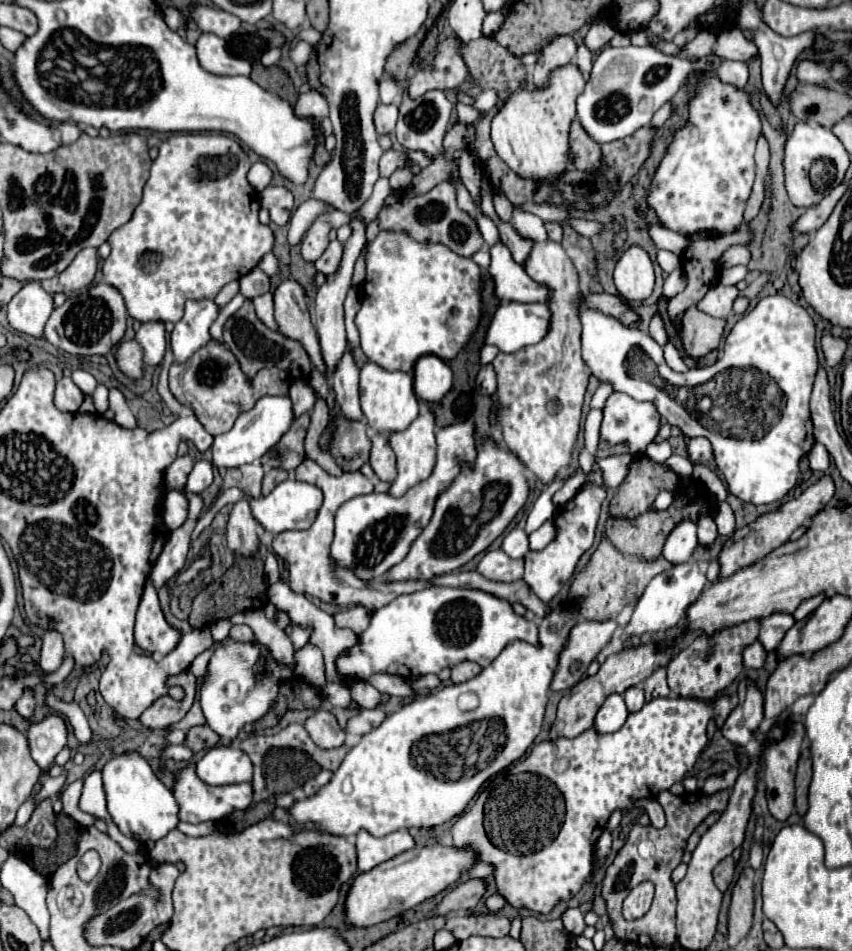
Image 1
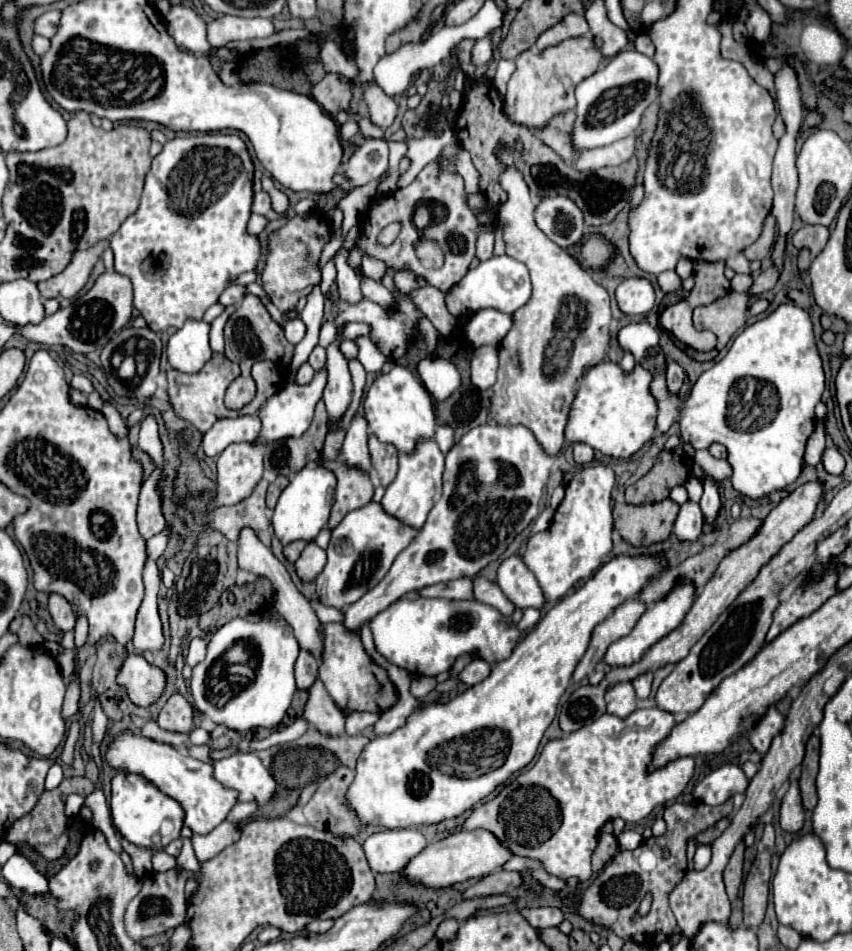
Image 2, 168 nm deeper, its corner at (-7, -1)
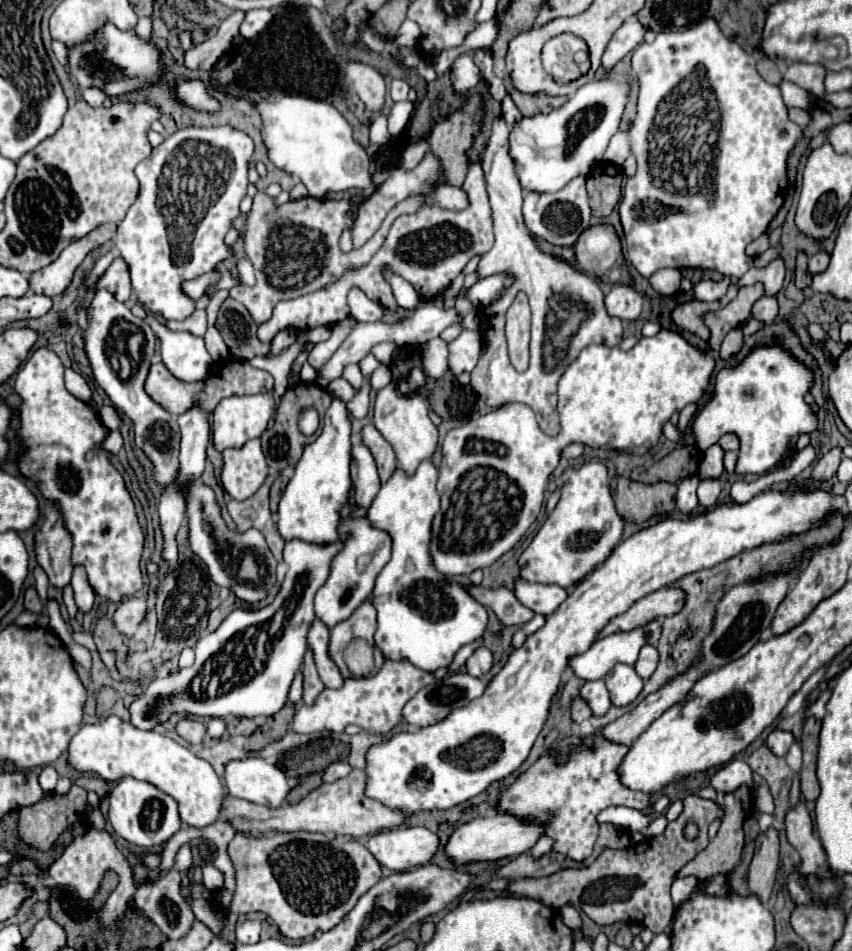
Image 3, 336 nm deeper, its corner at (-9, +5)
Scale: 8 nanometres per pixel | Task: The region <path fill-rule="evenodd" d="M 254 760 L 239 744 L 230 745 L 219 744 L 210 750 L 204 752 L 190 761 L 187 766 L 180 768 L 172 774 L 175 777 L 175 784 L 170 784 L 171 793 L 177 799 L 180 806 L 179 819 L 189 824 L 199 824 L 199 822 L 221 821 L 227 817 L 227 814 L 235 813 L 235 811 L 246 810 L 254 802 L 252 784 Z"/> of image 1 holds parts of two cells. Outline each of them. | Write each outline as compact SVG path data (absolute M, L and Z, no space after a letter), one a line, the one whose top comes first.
M219 744L195 758L196 773L209 786L251 783L254 760L239 744Z
M195 760L190 761L187 766L180 768L172 774L175 777L175 784L170 784L171 793L177 799L180 806L179 819L189 824L199 824L199 822L221 821L227 814L235 811L246 810L254 802L251 783L230 784L224 786L209 786L200 780L196 773Z

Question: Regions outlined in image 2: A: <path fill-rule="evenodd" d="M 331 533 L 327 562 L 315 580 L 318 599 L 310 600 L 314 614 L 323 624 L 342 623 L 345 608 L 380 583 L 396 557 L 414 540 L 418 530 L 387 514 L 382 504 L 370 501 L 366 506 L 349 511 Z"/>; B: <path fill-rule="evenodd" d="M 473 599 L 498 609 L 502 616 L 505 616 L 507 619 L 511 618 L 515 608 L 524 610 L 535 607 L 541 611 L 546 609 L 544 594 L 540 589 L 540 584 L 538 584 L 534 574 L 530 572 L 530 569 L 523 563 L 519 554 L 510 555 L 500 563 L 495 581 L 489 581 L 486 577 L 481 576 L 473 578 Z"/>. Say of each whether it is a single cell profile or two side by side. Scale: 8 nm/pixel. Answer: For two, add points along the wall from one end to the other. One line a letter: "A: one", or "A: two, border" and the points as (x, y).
A: two, border (317, 599), (331, 605), (344, 610)
B: two, border (494, 582), (503, 594), (515, 607)

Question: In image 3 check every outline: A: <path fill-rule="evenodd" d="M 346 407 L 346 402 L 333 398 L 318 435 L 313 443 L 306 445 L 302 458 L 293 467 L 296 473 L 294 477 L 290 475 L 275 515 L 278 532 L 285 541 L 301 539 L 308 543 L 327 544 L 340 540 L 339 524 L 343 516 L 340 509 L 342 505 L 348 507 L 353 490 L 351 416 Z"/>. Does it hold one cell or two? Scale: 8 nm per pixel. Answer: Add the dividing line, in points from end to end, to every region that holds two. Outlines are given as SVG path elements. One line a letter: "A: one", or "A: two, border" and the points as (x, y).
A: one

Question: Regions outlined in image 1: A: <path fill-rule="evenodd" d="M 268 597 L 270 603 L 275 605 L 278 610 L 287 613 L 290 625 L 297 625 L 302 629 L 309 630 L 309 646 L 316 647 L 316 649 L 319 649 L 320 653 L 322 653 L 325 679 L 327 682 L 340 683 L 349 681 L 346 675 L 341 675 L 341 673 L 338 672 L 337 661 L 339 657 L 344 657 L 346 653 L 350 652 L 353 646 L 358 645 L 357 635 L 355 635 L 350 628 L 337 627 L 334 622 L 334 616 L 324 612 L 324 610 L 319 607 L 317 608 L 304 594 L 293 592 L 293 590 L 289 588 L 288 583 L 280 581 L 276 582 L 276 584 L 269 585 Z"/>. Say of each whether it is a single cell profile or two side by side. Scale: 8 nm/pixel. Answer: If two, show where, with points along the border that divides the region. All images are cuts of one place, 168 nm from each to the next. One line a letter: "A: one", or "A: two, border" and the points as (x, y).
A: one

